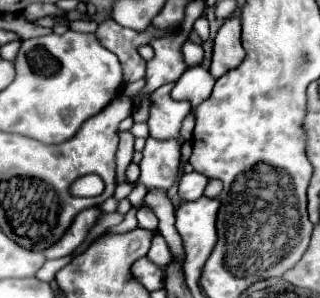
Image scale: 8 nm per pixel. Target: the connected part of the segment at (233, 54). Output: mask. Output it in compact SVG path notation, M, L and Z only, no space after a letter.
M231 17L225 21L225 25L219 29L213 45L213 59L209 73L219 79L227 71L241 65L245 59L245 49L241 45L241 23L237 17Z

